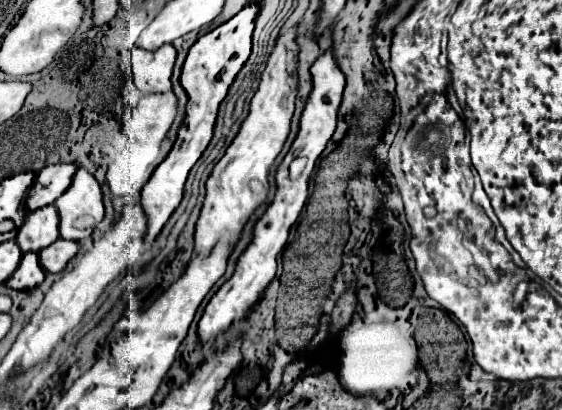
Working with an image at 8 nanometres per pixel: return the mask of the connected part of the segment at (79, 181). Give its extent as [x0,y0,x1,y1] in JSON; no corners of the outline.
[54,168,104,242]

